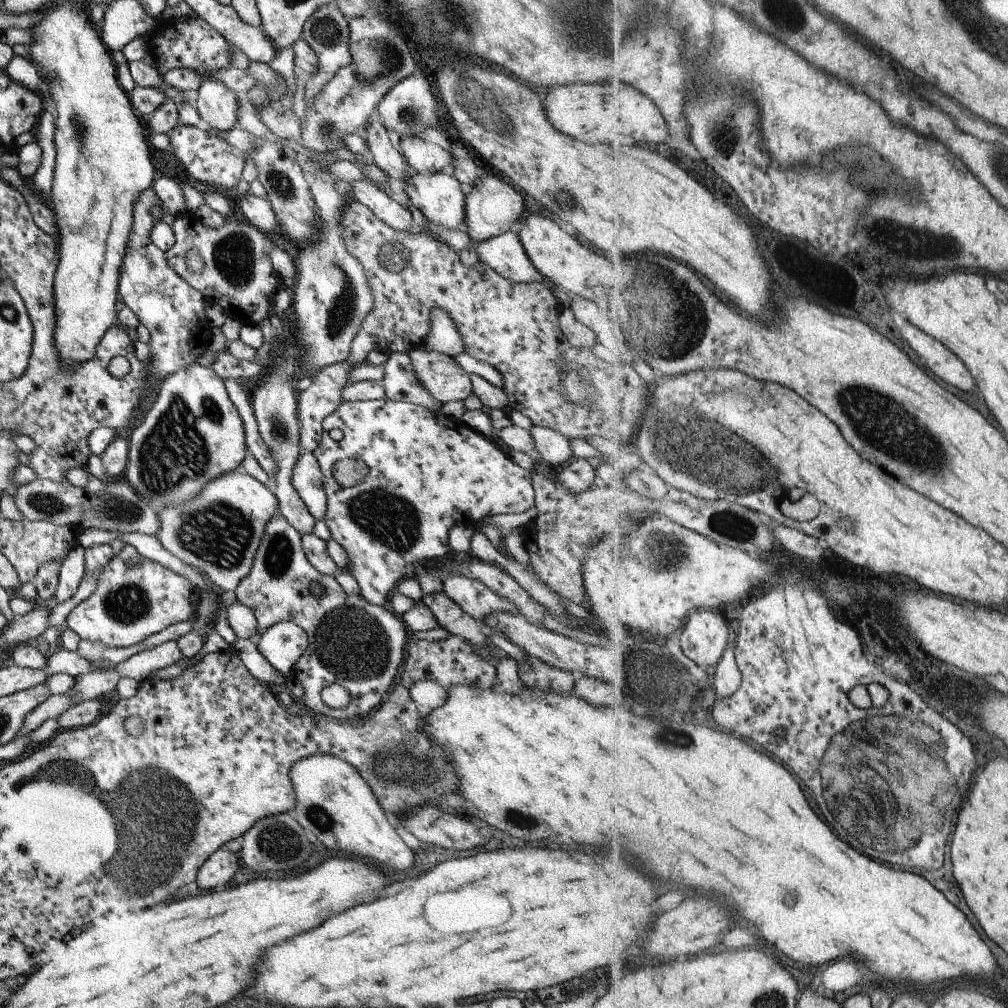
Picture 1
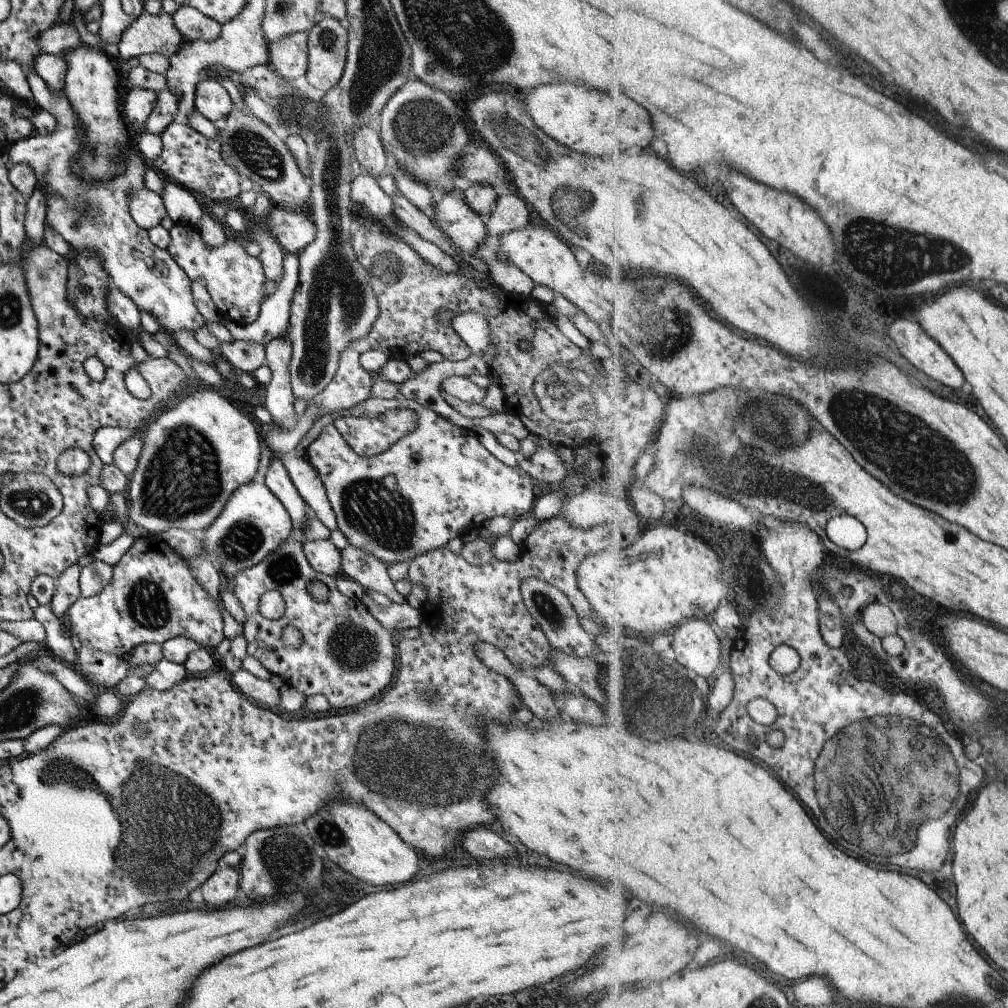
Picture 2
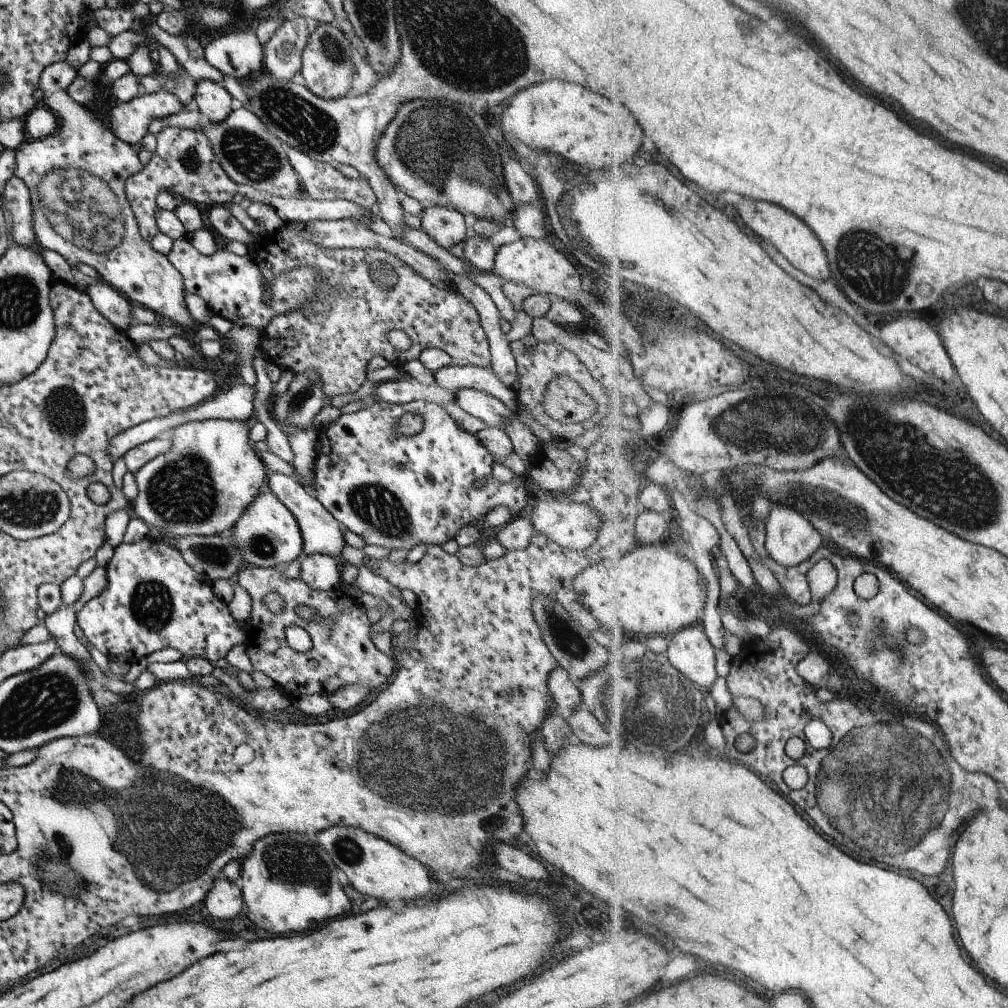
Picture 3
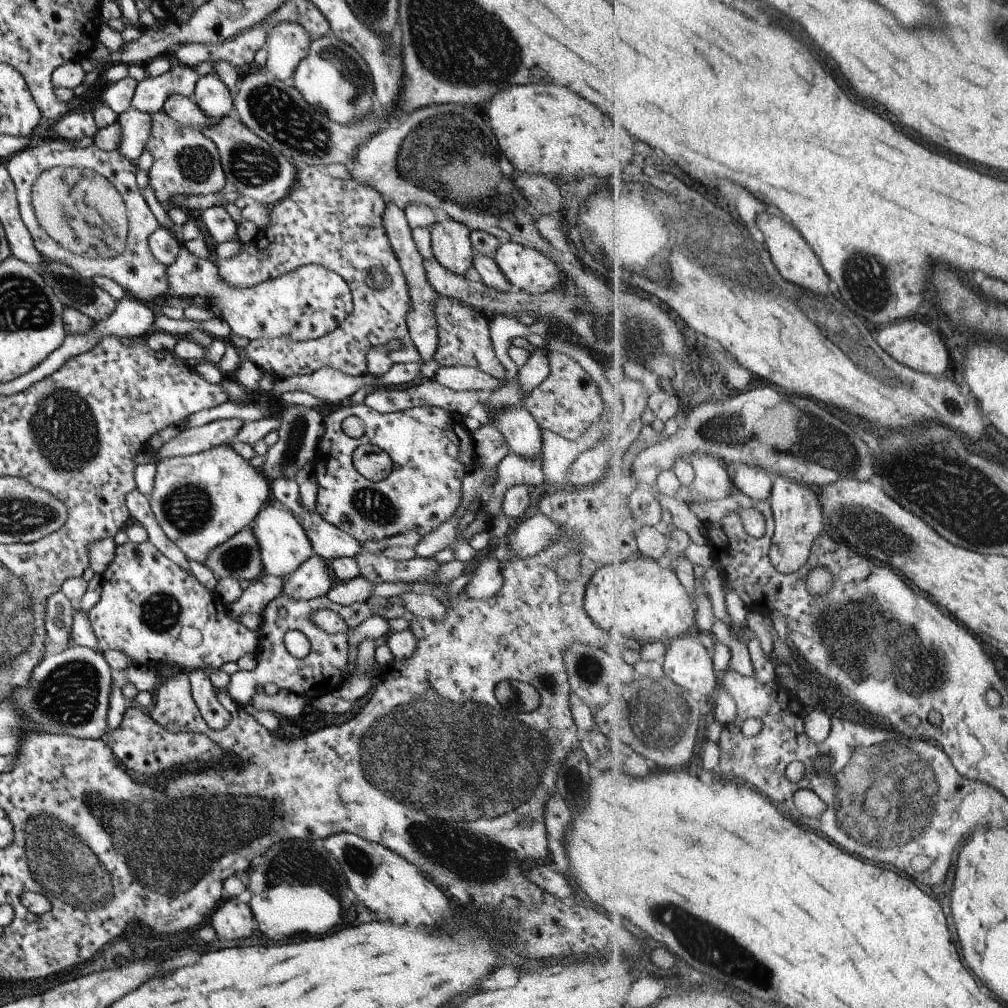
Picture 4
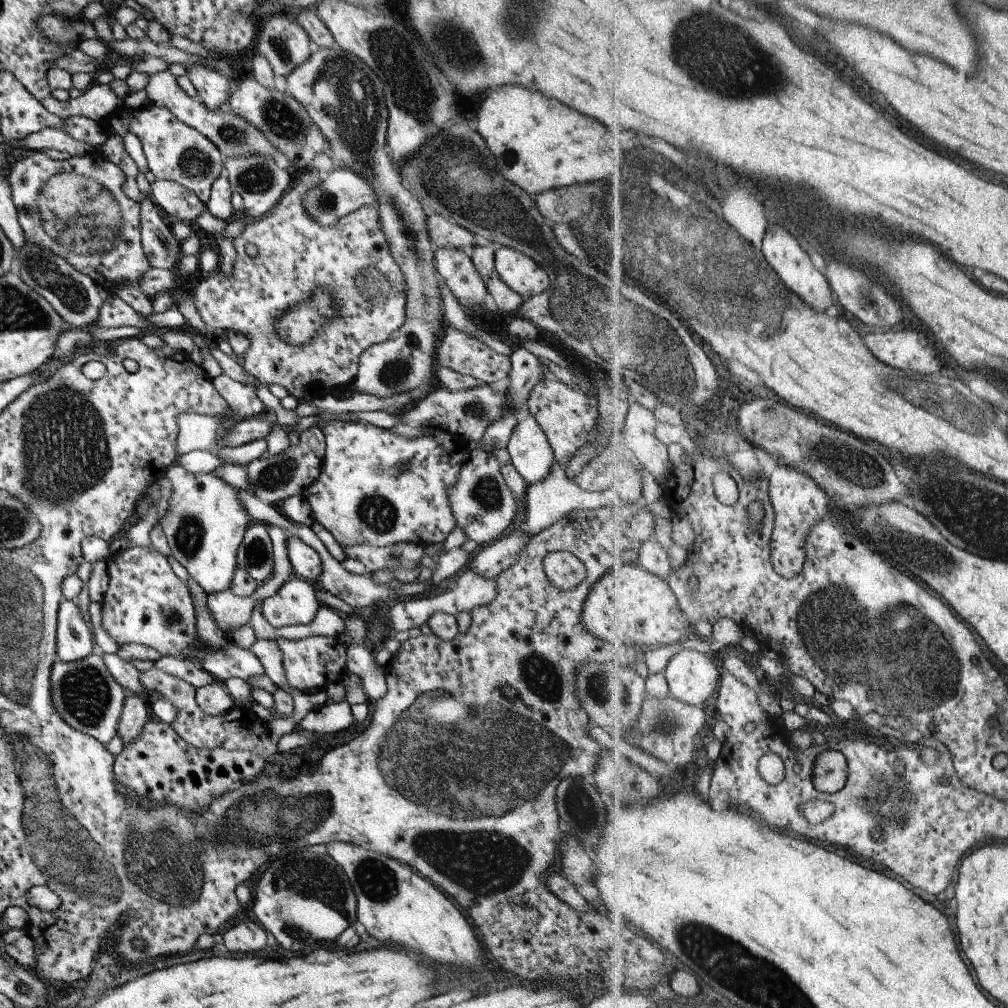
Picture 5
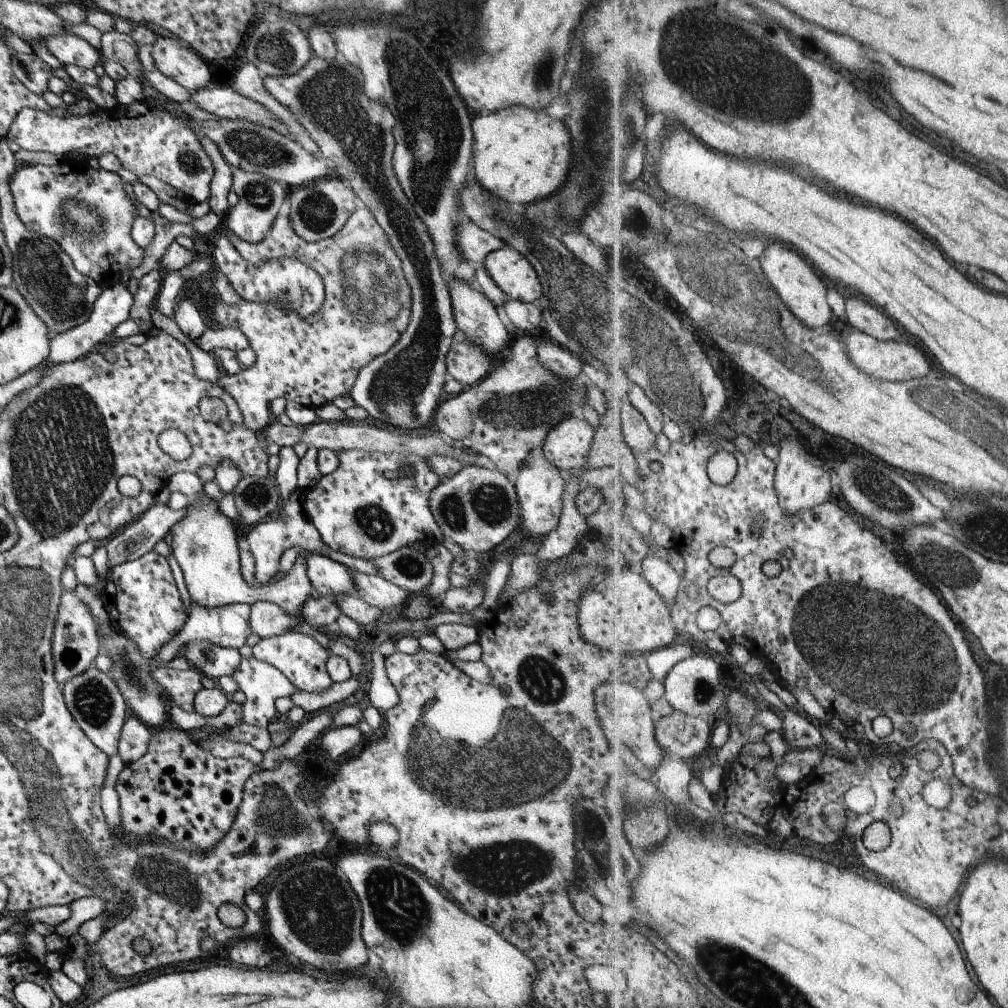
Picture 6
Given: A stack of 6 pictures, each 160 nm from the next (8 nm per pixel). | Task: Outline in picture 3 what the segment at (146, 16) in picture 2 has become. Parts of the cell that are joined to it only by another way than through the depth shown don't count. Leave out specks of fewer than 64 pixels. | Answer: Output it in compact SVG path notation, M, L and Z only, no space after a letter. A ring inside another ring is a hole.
M133 26L130 29L112 36L107 48L112 54L113 59L121 59L126 61L133 50L135 50L135 48L141 44L148 48L150 60L154 64L157 64L158 50L161 48L161 46L153 39L150 39L150 36L147 33L140 35L135 29L133 29Z

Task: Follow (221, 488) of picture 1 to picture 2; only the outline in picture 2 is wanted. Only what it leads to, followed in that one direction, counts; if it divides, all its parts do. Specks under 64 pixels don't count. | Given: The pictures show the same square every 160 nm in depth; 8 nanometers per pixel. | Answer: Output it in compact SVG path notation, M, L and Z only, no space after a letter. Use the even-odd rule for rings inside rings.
M261 478L237 486L225 500L221 512L202 532L194 533L201 540L204 558L219 570L219 581L234 587L235 574L259 564L283 540L292 535L289 516L281 502L271 495Z

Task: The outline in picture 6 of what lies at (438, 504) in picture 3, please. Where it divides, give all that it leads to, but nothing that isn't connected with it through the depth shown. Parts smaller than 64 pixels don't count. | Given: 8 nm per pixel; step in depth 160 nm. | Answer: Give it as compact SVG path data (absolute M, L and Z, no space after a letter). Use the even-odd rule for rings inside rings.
M349 449L340 450L337 456L338 463L335 470L325 476L321 475L312 487L307 487L297 494L308 520L331 550L369 561L399 547L409 547L414 543L420 543L429 537L441 538L441 529L437 526L428 503L429 493L441 483L440 476L430 469L427 458L416 454L409 456L407 462L411 462L415 473L411 476L387 479L383 476L383 471L397 470L403 462L403 453Z

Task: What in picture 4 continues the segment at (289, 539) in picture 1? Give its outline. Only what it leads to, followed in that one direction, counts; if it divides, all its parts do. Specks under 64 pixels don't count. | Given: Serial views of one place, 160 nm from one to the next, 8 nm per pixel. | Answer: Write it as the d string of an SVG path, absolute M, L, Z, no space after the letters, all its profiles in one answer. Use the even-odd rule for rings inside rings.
M281 591L269 601L259 612L260 623L256 630L256 665L253 670L237 670L227 676L224 690L237 704L251 704L251 697L259 690L262 690L265 683L274 684L278 689L288 690L297 693L306 699L317 698L330 694L348 676L347 673L347 635L335 633L328 635L320 628L317 628L309 618L310 612L317 609L329 609L338 614L346 627L355 628L363 620L372 615L378 614L385 620L401 617L403 608L401 605L390 604L389 609L384 612L371 613L367 606L360 602L354 602L347 606L341 606L331 602L326 595L308 601L295 599ZM286 630L300 630L309 641L309 652L303 658L293 658L283 646L282 638Z

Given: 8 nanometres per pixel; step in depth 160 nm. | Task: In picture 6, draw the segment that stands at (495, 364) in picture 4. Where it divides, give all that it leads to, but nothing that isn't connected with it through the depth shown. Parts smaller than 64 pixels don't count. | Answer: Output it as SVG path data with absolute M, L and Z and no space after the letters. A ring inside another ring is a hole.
M457 342L445 354L445 371L453 380L468 388L491 372L493 367L488 355L480 346L471 342Z

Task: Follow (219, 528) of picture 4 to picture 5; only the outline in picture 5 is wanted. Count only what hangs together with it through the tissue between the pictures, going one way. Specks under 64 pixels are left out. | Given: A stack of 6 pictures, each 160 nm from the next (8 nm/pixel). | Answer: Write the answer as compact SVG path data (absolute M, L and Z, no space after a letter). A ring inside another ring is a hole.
M178 461L164 468L164 476L171 483L171 492L167 500L164 516L158 520L158 528L165 535L171 557L181 563L189 577L199 584L205 594L222 591L229 588L233 571L235 570L236 548L239 546L243 533L252 522L249 514L241 506L237 498L238 488L230 486L221 478L217 478L213 471L191 474Z

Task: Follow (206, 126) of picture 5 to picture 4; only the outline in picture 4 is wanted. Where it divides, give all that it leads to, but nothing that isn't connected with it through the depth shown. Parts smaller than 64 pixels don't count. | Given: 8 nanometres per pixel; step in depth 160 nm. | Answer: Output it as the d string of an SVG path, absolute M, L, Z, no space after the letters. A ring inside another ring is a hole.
M181 95L168 96L162 105L161 112L186 127L202 129L205 125L210 125L211 122L191 98Z

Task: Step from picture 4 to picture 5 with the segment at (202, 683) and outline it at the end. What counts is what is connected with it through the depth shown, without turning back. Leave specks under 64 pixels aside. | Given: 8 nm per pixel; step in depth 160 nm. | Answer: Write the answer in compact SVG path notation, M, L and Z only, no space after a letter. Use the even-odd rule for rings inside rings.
M214 680L197 687L194 699L201 712L212 717L227 716L228 710L234 706L224 685Z

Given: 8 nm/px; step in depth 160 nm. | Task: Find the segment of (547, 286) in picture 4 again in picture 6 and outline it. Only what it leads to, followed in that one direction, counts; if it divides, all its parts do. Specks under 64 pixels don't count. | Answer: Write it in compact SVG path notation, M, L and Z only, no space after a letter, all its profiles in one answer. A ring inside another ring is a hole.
M503 246L489 252L482 265L493 282L510 299L531 303L542 294L534 268L526 257L511 247Z

